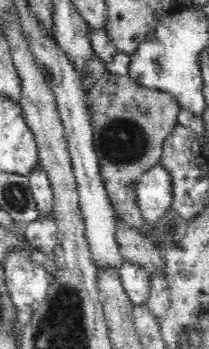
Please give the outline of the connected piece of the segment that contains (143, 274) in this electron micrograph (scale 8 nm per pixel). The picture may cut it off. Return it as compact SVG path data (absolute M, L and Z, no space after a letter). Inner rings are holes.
M123 259L120 280L122 280L122 286L124 286L132 306L147 304L151 279L152 275L148 274L144 268Z

